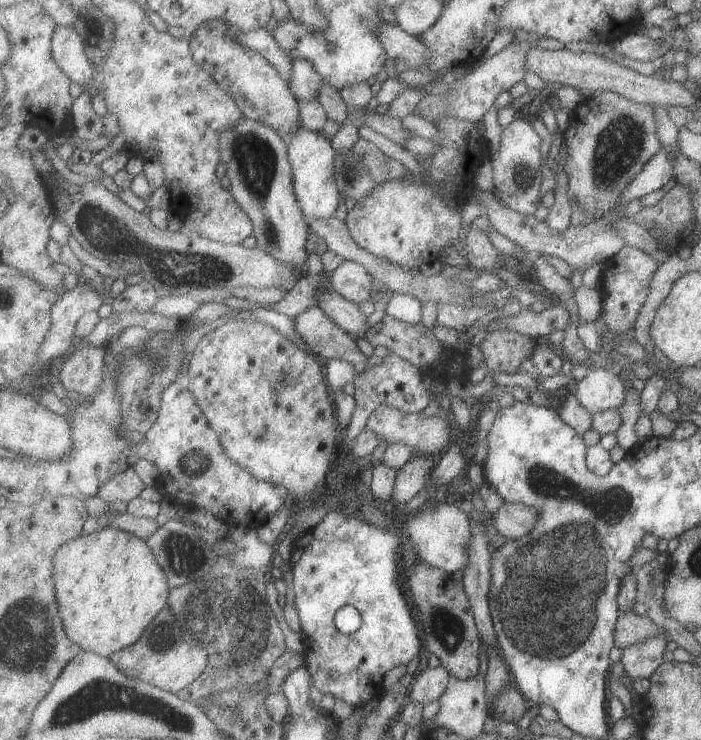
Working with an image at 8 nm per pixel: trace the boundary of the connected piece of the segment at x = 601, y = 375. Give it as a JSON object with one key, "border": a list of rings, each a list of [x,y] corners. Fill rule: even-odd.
{"border":[[[592,367],[584,379],[572,384],[581,406],[594,415],[625,404],[626,382],[608,369]]]}

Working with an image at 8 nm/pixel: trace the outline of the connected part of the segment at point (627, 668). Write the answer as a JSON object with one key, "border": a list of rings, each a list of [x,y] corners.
{"border":[[[657,635],[625,647],[621,659],[625,674],[632,682],[638,678],[650,679],[664,663],[663,654],[666,646],[667,638]]]}

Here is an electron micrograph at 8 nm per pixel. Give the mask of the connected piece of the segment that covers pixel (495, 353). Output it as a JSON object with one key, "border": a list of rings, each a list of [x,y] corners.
{"border":[[[490,330],[486,340],[480,348],[484,350],[484,356],[491,372],[514,374],[520,372],[522,358],[530,357],[535,350],[536,340],[531,337],[515,334],[514,332]]]}

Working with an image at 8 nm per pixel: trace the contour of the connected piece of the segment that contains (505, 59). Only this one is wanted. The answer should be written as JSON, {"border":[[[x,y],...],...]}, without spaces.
{"border":[[[514,41],[504,48],[499,54],[496,54],[492,59],[483,61],[475,65],[473,71],[461,80],[456,81],[451,88],[451,91],[444,96],[434,96],[428,94],[414,114],[426,119],[442,119],[443,117],[453,117],[480,123],[486,114],[492,110],[496,100],[519,82],[524,81],[527,75],[527,54],[534,42]]]}

